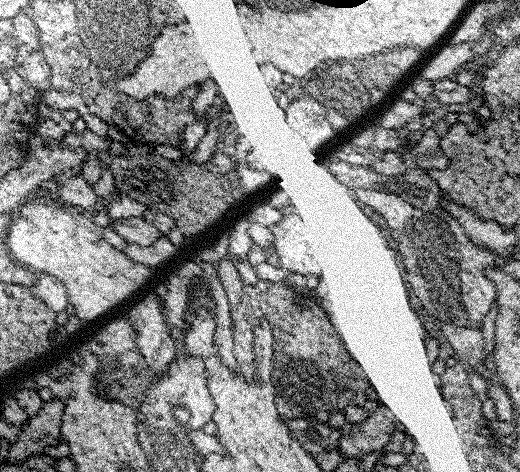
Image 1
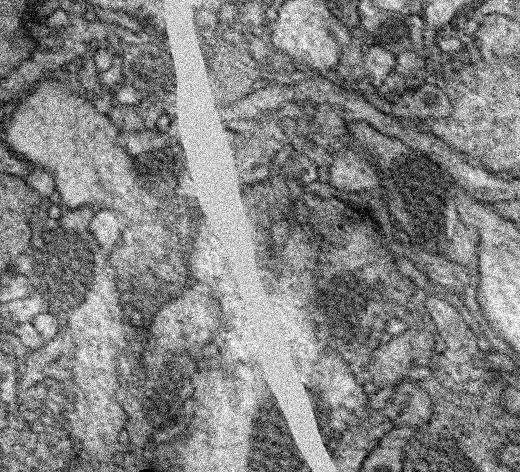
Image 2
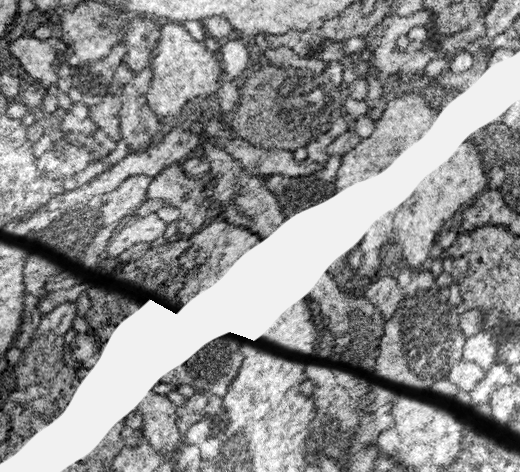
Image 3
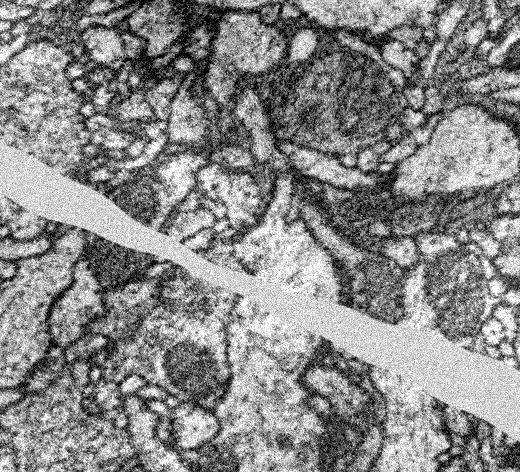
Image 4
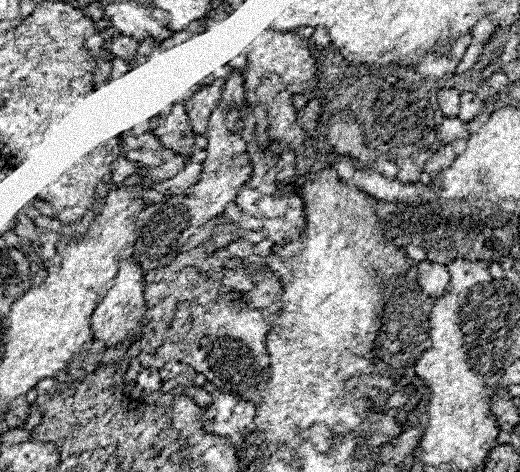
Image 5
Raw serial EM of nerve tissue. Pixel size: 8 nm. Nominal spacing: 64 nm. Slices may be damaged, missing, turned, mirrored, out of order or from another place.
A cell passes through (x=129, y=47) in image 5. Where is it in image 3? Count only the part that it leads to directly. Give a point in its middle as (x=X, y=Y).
(x=33, y=95)

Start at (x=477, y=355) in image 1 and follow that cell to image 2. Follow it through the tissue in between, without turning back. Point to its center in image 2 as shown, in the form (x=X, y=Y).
(x=453, y=278)

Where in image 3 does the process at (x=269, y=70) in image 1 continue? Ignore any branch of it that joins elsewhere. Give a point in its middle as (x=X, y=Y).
(x=215, y=28)

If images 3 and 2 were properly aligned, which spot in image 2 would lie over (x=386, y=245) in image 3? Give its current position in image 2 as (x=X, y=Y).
(x=104, y=182)

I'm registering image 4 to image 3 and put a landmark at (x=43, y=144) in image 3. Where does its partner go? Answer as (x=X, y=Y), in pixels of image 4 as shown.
(x=98, y=116)

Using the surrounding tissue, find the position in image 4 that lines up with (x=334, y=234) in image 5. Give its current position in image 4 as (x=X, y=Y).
(x=292, y=221)

